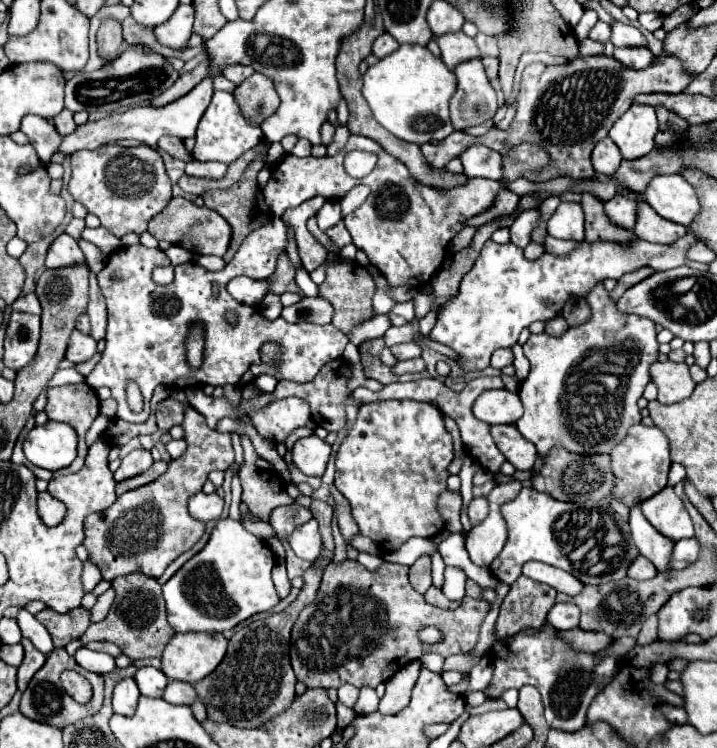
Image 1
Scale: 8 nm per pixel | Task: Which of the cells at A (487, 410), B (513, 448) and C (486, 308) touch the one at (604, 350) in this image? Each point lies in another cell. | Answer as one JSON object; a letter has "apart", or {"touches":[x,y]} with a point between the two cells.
{"A":{"touches":[522,408]},"B":{"touches":[527,440]},"C":{"touches":[592,289]}}

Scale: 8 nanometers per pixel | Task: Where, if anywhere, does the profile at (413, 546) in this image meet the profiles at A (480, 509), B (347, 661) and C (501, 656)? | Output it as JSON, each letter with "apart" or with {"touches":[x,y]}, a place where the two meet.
{"A":"apart","B":{"touches":[396,563]},"C":"apart"}

